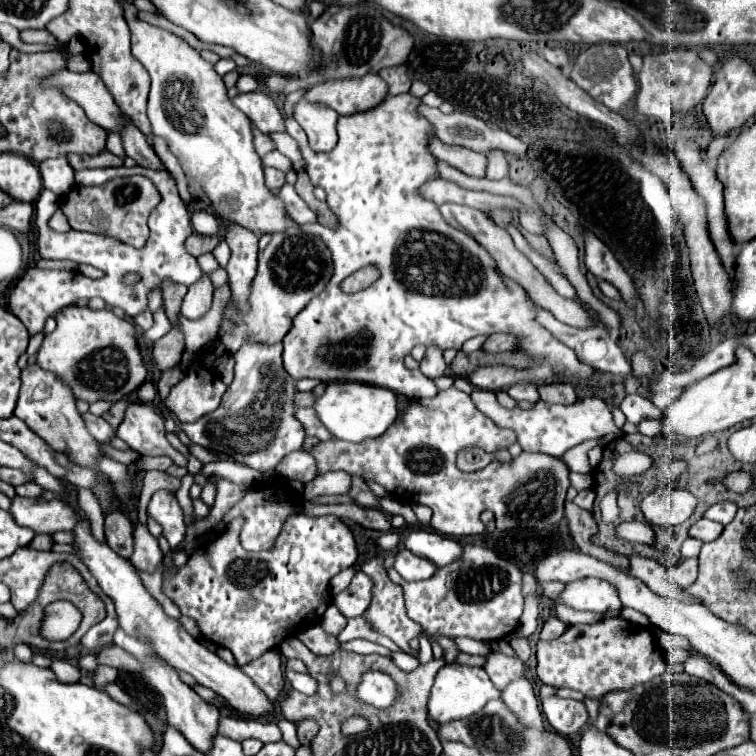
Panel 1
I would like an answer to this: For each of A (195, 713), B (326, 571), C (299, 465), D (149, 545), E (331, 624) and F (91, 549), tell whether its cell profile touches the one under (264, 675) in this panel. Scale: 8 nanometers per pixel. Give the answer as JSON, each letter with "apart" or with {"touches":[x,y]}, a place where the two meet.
{"A":"apart","B":{"touches":[258,657]},"C":"apart","D":"apart","E":"apart","F":{"touches":[255,683]}}

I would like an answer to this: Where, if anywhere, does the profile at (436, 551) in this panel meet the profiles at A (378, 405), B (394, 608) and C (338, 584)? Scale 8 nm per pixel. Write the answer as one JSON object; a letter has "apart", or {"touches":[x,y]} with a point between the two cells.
{"A":"apart","B":"apart","C":"apart"}

